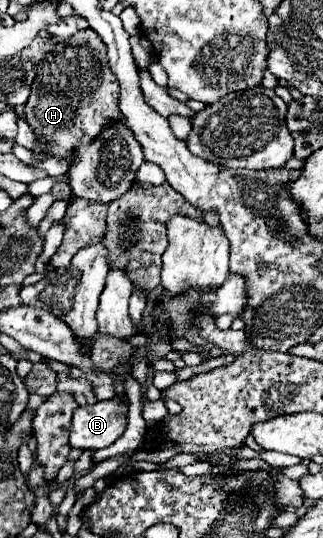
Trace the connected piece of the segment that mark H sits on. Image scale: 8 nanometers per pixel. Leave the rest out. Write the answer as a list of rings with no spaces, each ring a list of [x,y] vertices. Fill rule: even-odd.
[[[81,30],[63,44],[57,44],[35,70],[37,76],[31,86],[31,96],[23,106],[23,120],[43,144],[31,150],[37,160],[49,156],[71,160],[81,144],[93,142],[107,124],[123,120],[119,110],[119,82],[109,70],[107,46],[95,30]]]

